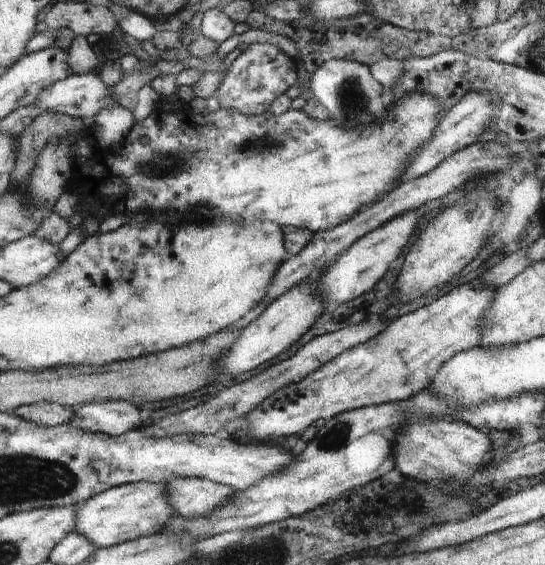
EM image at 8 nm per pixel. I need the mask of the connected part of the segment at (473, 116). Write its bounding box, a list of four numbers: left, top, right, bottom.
[403,92,494,179]

